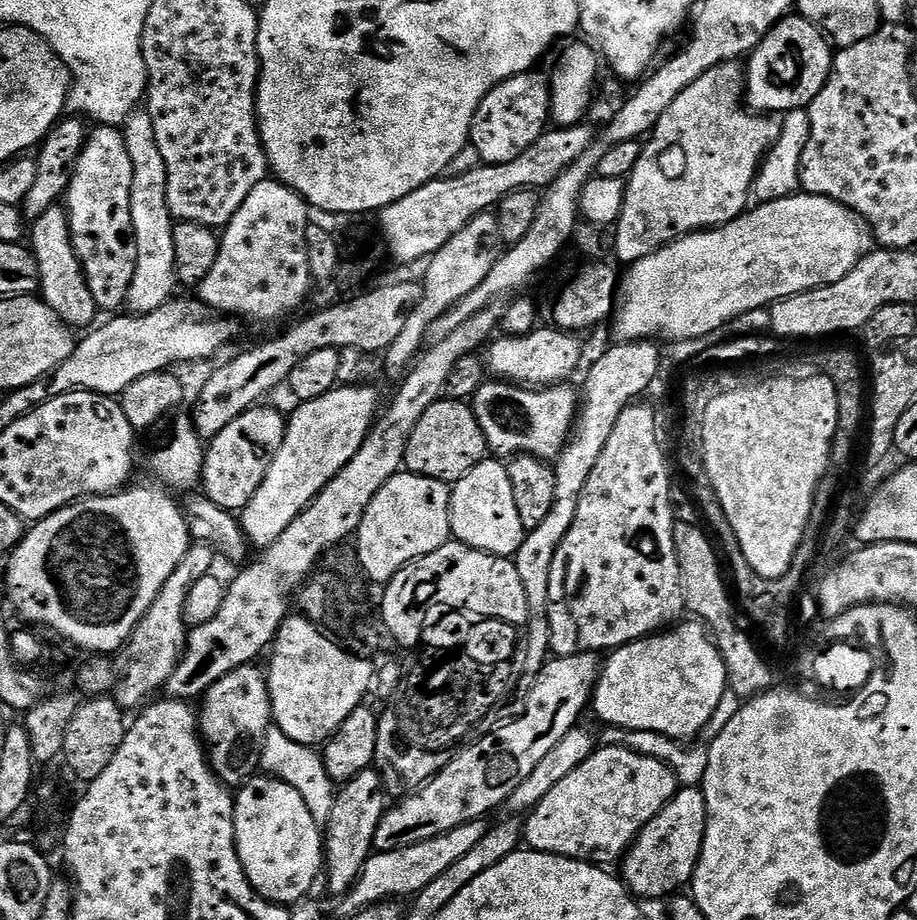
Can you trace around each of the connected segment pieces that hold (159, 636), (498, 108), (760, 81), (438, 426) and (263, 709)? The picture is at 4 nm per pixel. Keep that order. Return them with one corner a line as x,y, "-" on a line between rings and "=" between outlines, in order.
193,543
186,558
178,564
178,570
174,570
170,578
166,578
166,586
162,586
150,610
132,631
132,639
126,645
128,665
124,668
124,676
122,672
114,688
114,698
120,703
121,708
143,709
157,695
155,692
160,692
175,673
184,657
184,647
188,645
190,625
184,618
186,598
190,598
190,590
194,590
194,582
198,582
198,578
206,578
213,571
212,563
215,560
218,560
217,553
207,544
=
533,70
512,76
494,86
478,106
472,119
471,147
478,150
486,164
510,162
522,154
550,124
550,84
=
789,14
773,26
746,60
746,104
757,114
787,114
807,109
832,73
833,45
806,18
=
442,398
434,402
434,406
430,406
422,418
418,418
418,426
414,426
414,434
410,434
410,442
406,446
404,468
451,486
483,462
489,452
482,426
478,426
471,403
=
255,663
242,665
214,682
202,696
204,705
198,708
198,727
212,771
228,786
243,785
257,775
264,743
274,728
268,678
263,667
256,667

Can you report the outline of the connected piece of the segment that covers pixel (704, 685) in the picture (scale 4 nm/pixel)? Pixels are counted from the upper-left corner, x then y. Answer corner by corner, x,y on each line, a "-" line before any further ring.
700,622
684,623
677,623
667,630
624,644
607,657
609,660
603,661
590,704
593,709
596,707
596,712
605,720
605,725
650,730
668,736
671,740
688,742
693,739
691,736
698,735
711,720
713,723
720,710
722,694
729,691
728,671
707,627

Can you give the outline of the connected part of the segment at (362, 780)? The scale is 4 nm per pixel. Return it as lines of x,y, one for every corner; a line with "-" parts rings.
369,770
347,781
337,791
334,802
334,814
326,826
324,836
324,862
328,878
329,893
343,898
356,884
364,863
374,851
376,831
386,811
386,785
379,771

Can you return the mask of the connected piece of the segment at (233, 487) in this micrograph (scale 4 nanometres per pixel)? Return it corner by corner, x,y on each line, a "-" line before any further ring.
257,406
234,418
226,430
206,444
204,469
200,472
203,495
233,514
243,510
250,498
254,498
258,486
262,486
266,478
266,470
270,470
270,462
274,462
274,454
278,454
282,446
285,413
280,413
276,408
264,407

